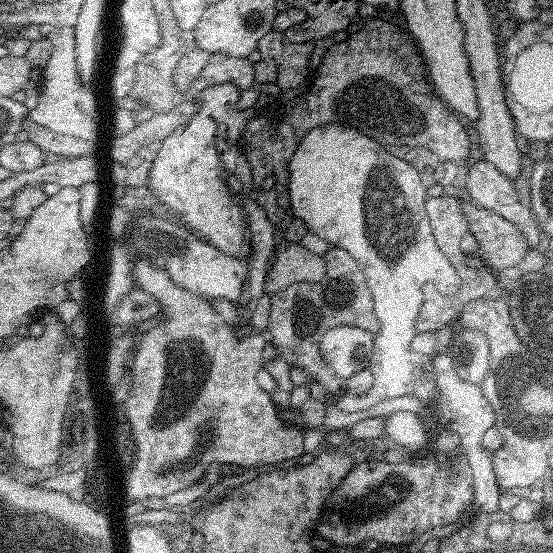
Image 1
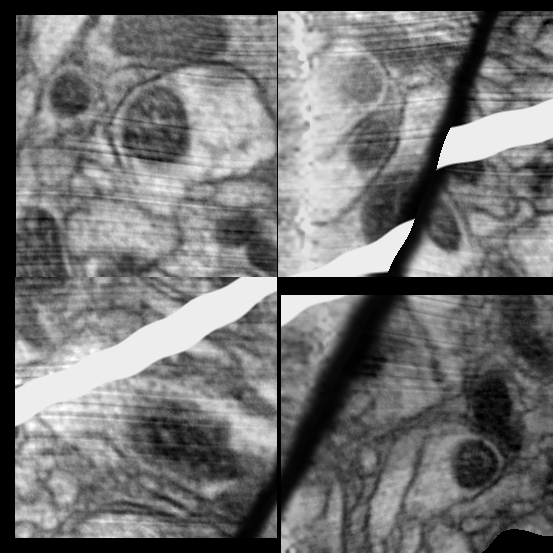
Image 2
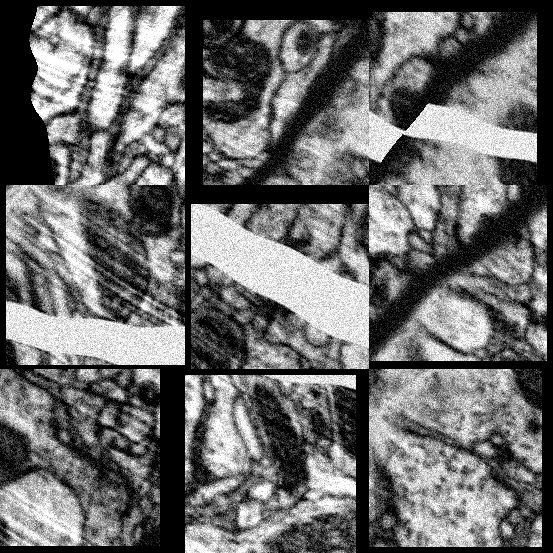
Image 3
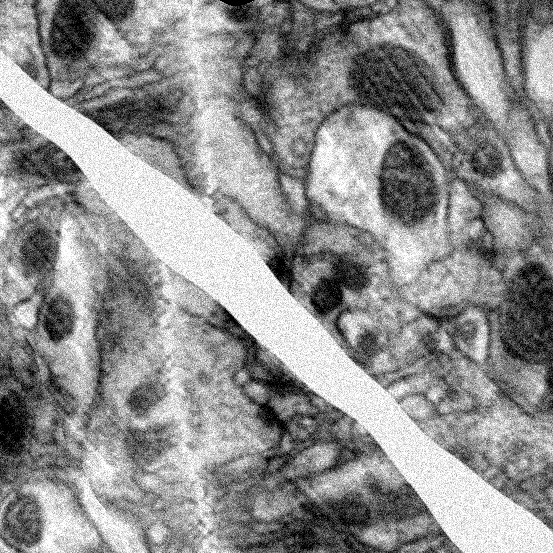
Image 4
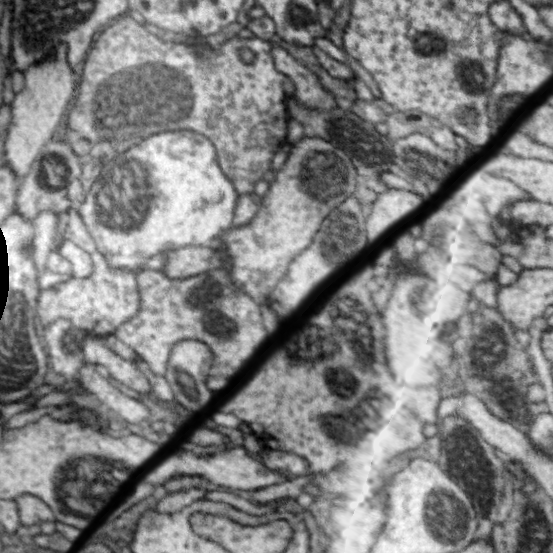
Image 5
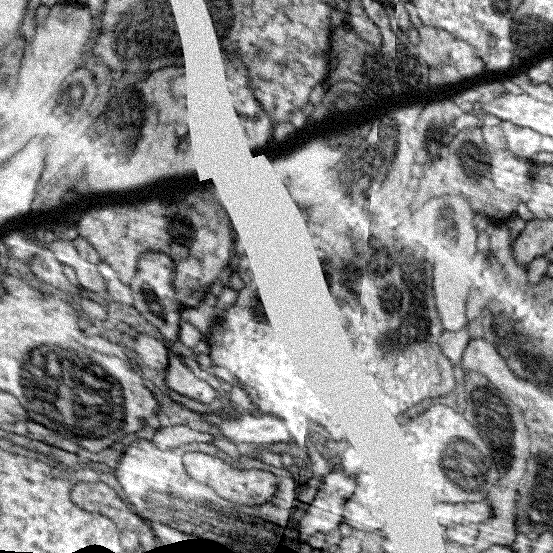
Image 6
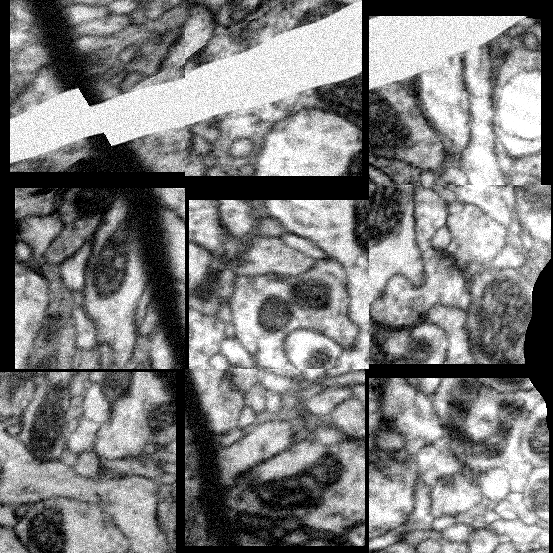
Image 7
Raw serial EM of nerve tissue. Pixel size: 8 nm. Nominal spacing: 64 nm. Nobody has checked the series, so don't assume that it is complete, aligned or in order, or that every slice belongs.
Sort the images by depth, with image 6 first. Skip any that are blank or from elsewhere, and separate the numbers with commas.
6, 5, 2, 4, 7, 1, 3

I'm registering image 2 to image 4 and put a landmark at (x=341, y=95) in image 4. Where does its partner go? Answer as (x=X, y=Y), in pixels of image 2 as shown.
(x=232, y=53)

